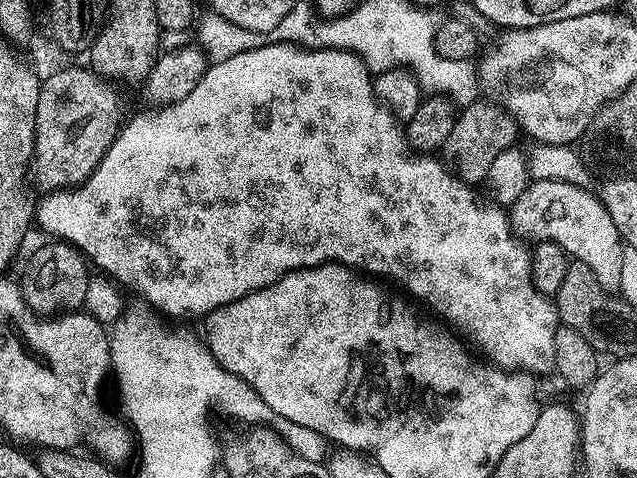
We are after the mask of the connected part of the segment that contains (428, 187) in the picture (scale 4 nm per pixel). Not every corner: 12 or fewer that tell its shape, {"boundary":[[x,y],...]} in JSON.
{"boundary":[[269,43],[36,223],[174,319],[323,265],[503,372],[560,326],[355,51]]}

